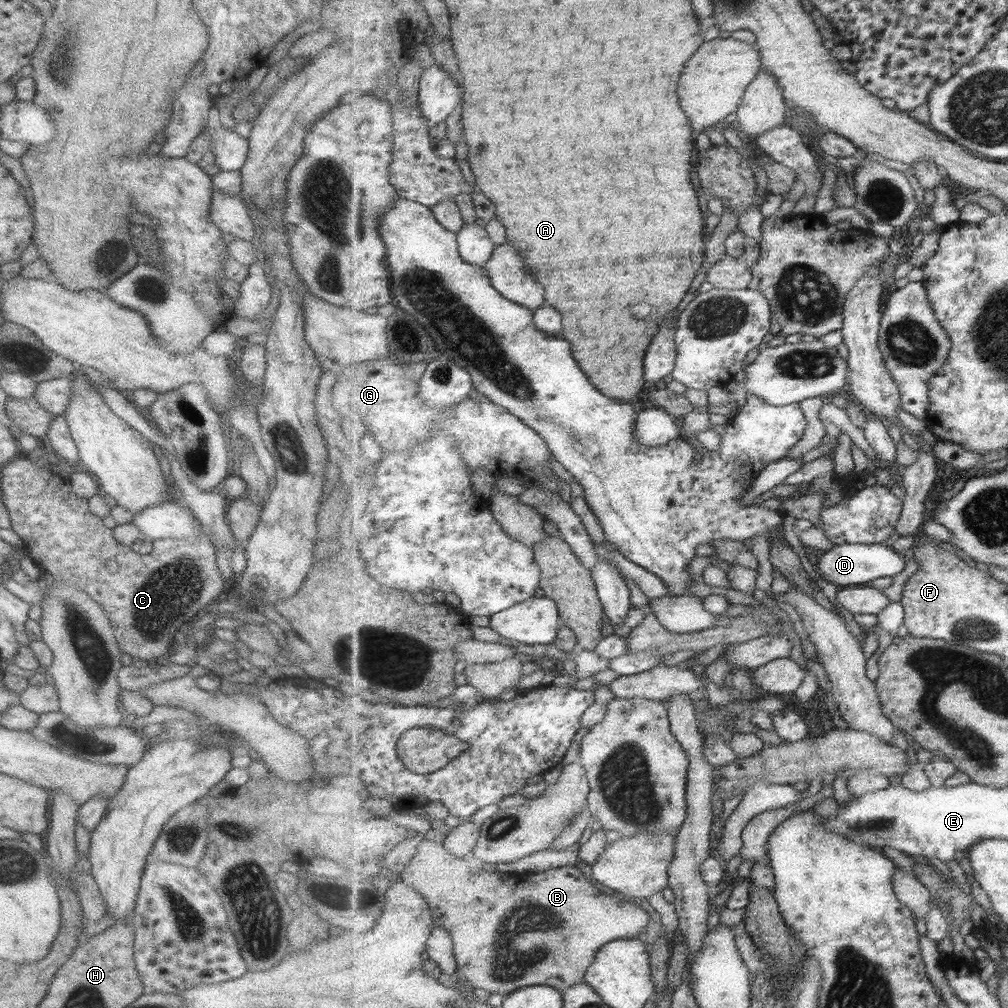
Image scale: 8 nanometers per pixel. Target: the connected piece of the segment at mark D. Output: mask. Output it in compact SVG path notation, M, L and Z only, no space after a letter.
M841 544L834 545L818 558L816 577L823 578L832 583L834 587L855 587L870 585L876 578L897 576L905 570L906 556L893 551L892 546L883 544Z

